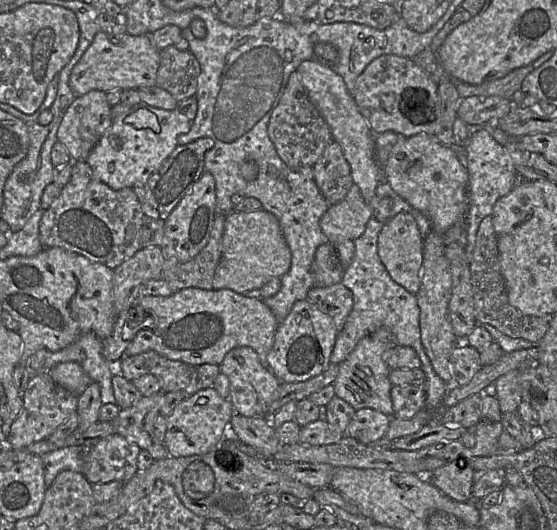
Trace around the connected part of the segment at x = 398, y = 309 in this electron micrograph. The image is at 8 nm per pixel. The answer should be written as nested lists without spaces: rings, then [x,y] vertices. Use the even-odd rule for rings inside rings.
[[[371,218],[364,233],[353,240],[355,252],[350,266],[345,269],[341,283],[353,294],[353,307],[342,330],[338,333],[334,344],[330,364],[340,364],[355,348],[357,343],[367,335],[381,328],[387,329],[396,339],[397,346],[408,346],[415,350],[421,361],[421,369],[426,375],[424,389],[426,391],[425,410],[433,411],[440,407],[449,387],[434,371],[426,355],[420,333],[420,309],[416,295],[397,284],[389,275],[380,260],[377,251],[378,235],[383,227],[382,222]]]

